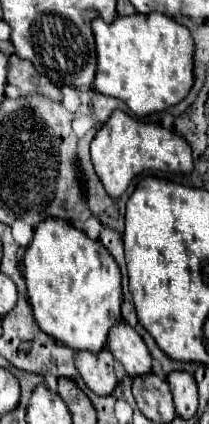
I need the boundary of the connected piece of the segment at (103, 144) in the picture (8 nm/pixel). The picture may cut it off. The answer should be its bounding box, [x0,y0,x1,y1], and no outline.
[90,110,192,198]

